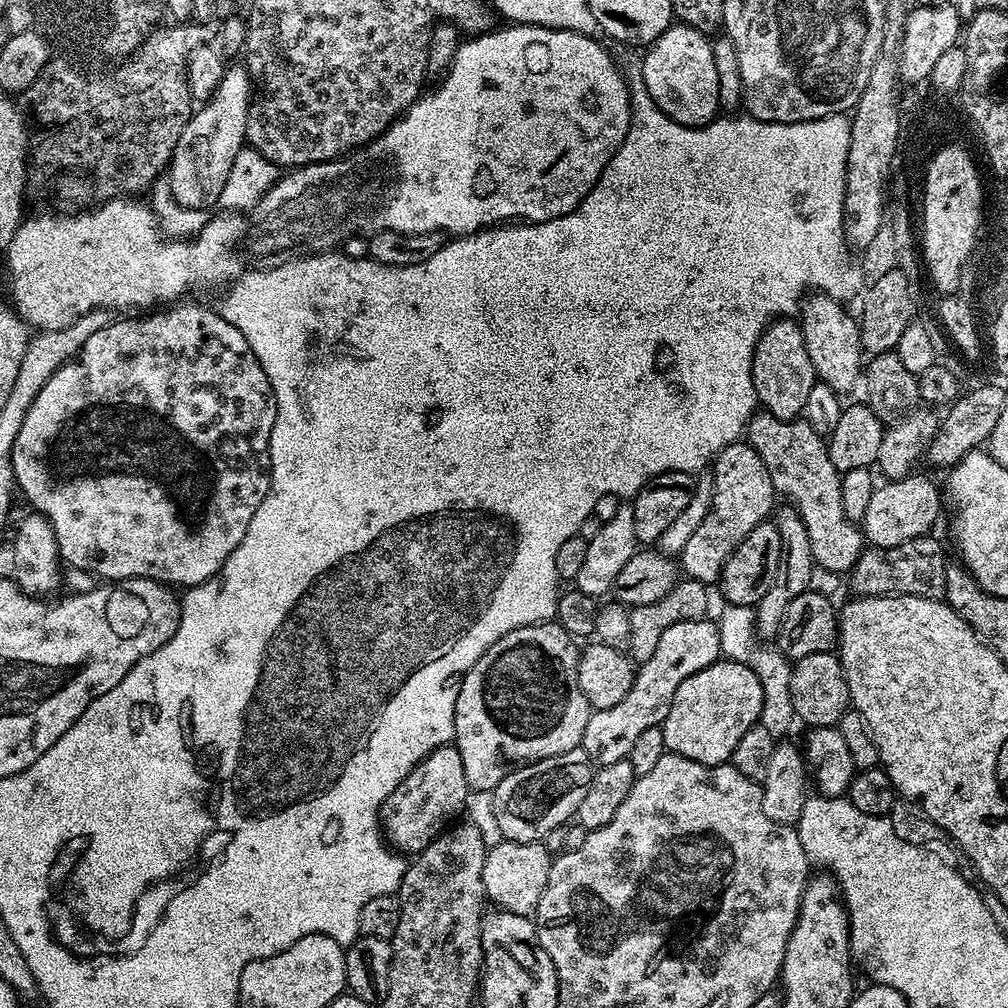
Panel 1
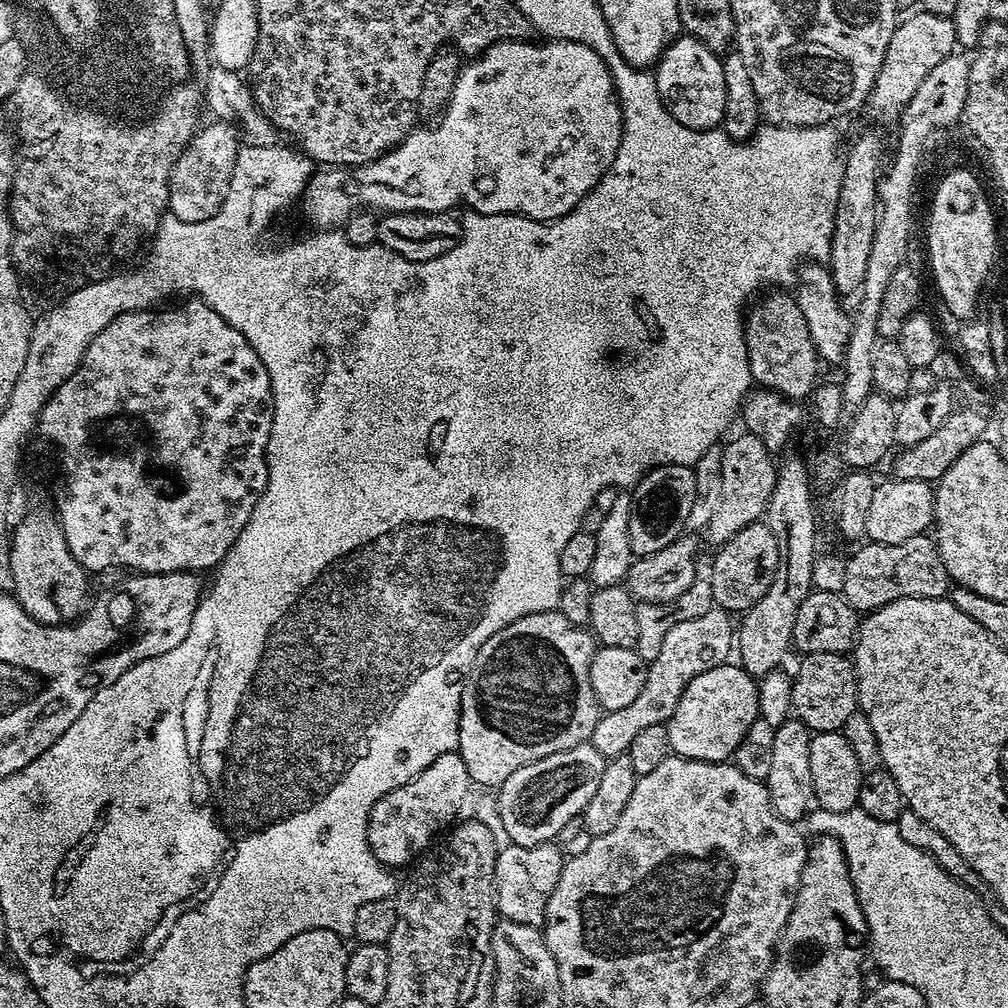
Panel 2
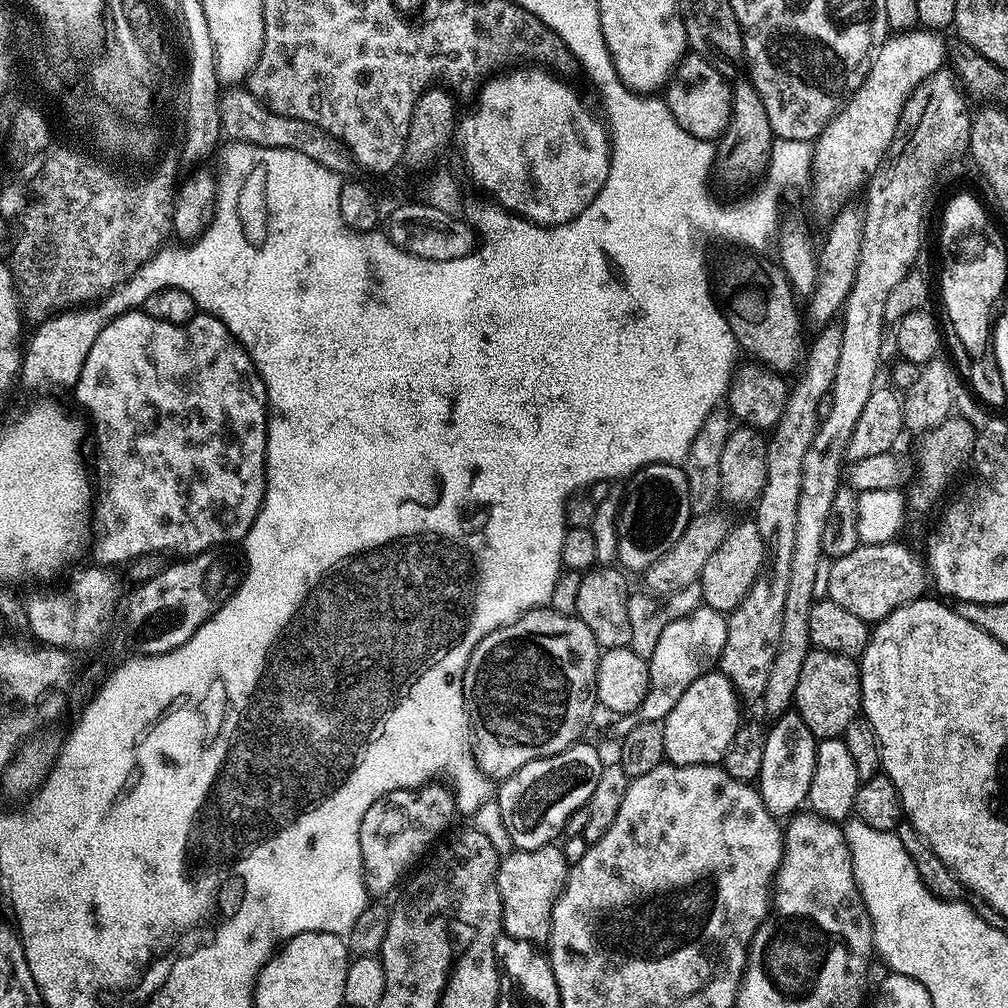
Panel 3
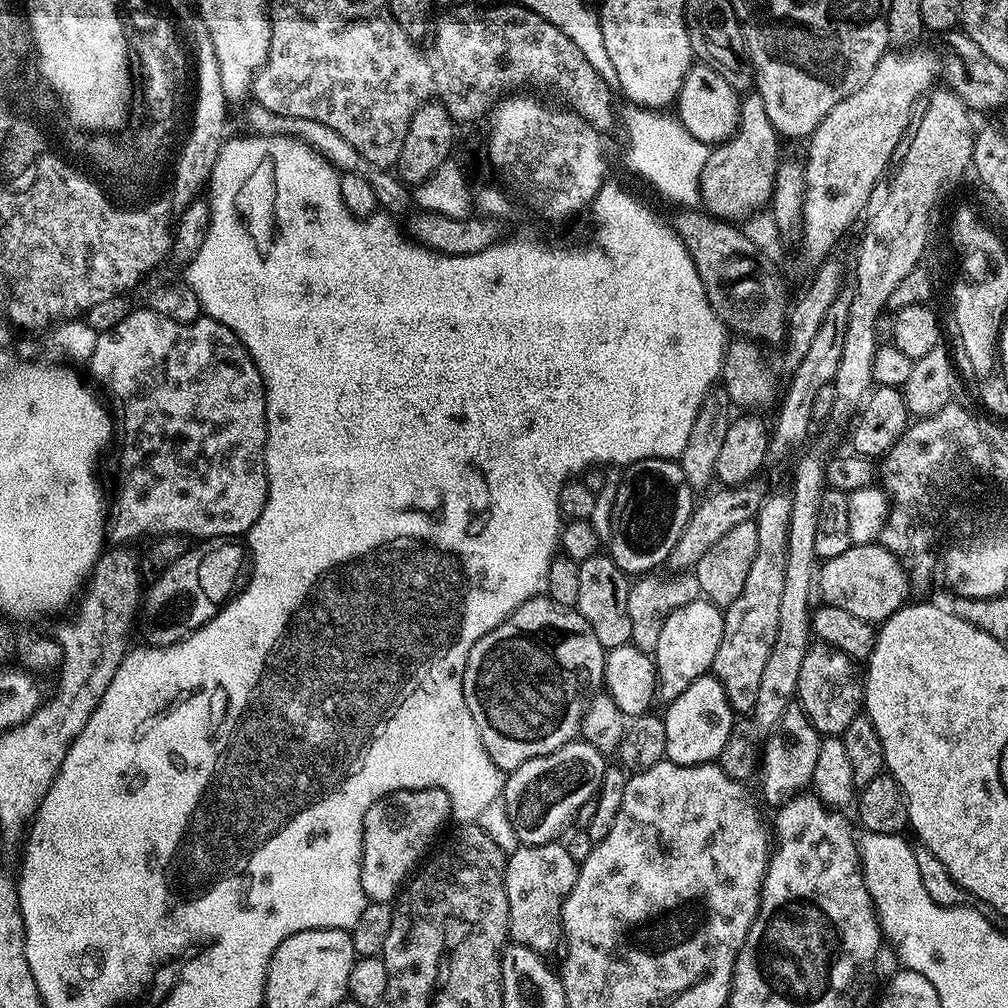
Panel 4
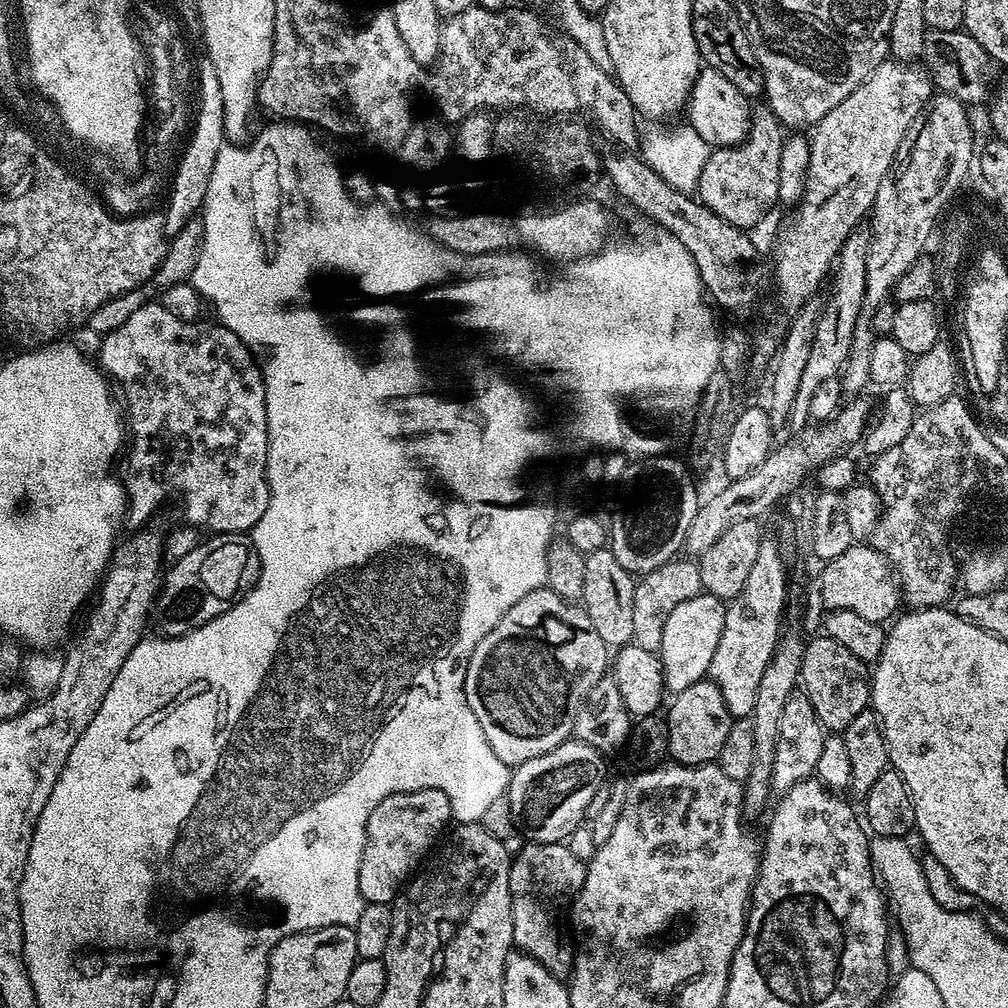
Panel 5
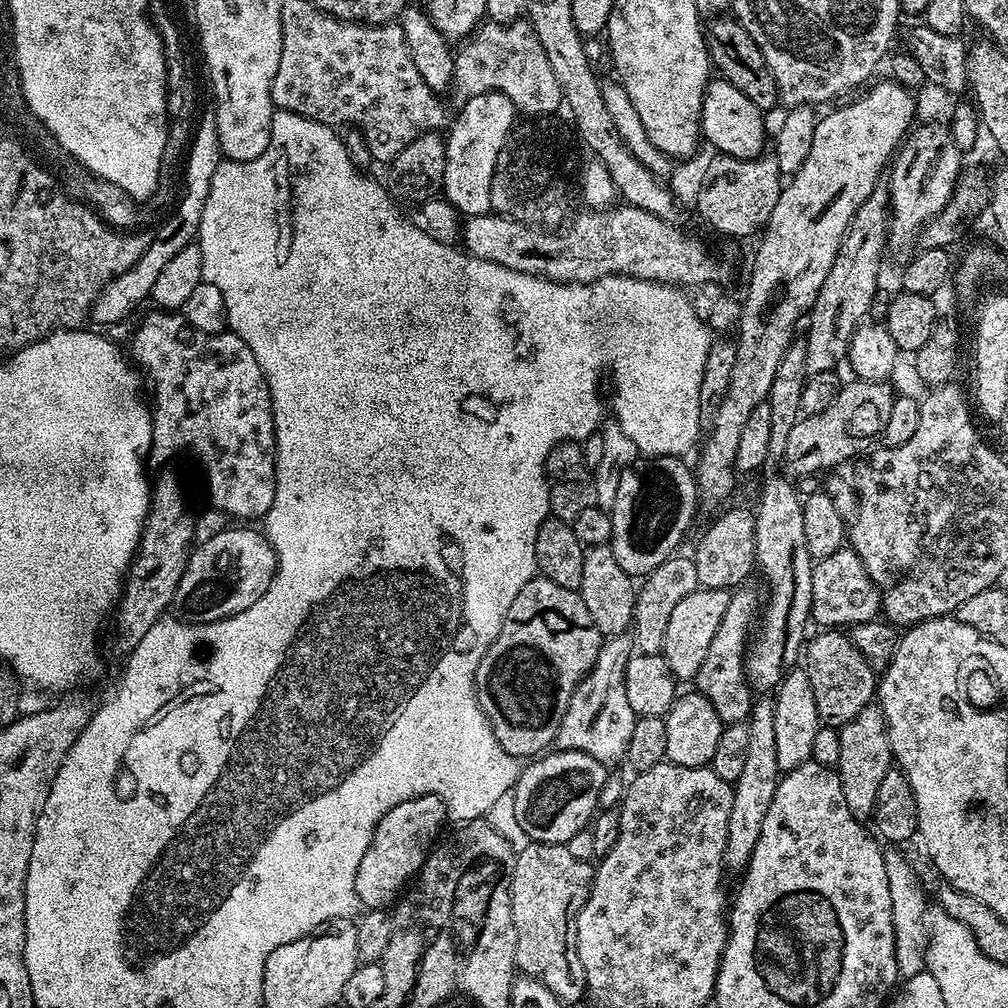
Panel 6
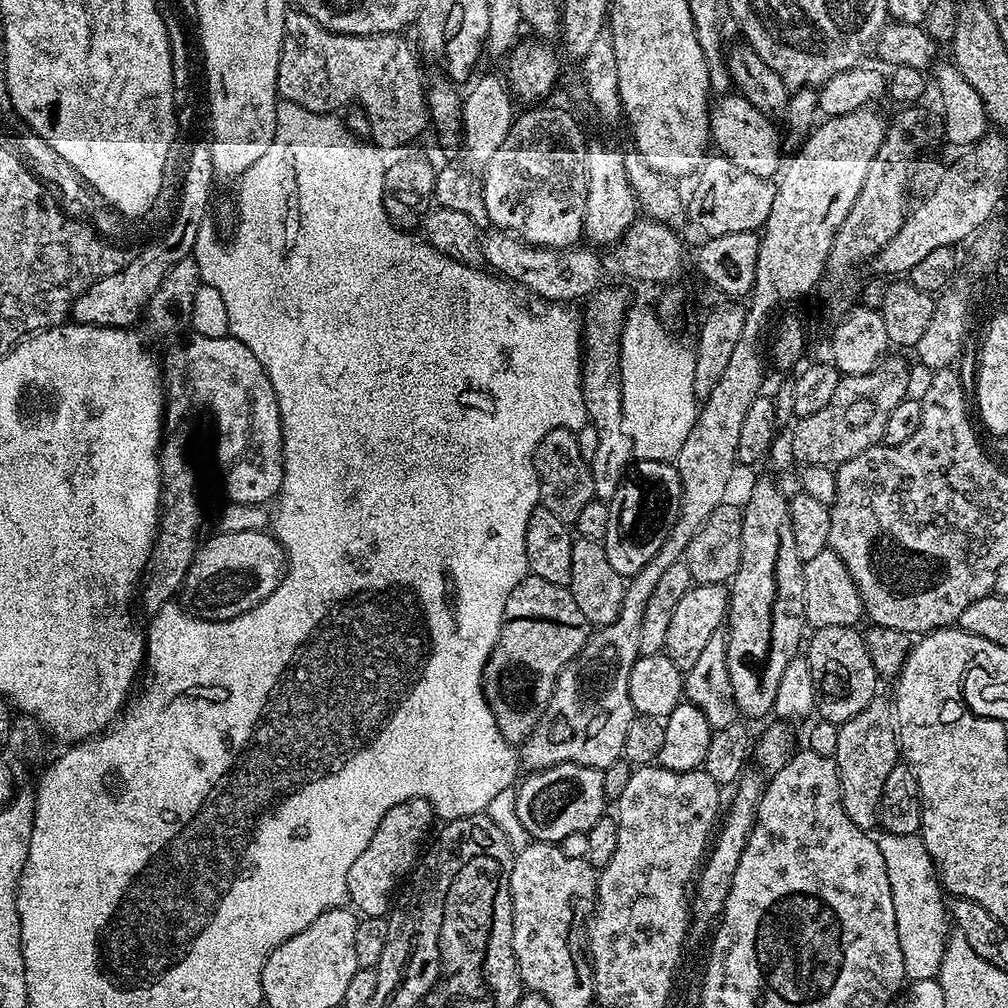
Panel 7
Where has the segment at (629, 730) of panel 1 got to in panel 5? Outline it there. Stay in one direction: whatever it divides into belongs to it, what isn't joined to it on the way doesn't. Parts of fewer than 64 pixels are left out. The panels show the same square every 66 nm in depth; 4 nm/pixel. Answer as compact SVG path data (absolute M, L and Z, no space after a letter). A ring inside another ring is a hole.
M707 594L686 598L686 602L681 602L671 612L670 618L666 618L658 655L664 671L664 687L669 693L686 690L686 686L694 686L694 682L707 677L710 662L714 659L714 650L718 650L718 638L722 638L722 626L725 622L725 601Z

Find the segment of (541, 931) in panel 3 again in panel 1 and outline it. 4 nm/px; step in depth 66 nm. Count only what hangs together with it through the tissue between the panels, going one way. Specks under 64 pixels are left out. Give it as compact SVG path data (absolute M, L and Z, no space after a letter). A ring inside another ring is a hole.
M503 839L488 849L486 862L482 866L482 882L484 895L492 900L497 909L510 914L522 914L535 917L538 902L542 902L542 890L546 890L546 882L550 878L550 870L554 856L543 843L527 844L517 840Z

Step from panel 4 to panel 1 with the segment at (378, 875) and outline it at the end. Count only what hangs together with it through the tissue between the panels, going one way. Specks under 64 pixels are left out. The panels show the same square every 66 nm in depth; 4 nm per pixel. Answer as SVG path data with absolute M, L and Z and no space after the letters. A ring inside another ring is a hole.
M444 744L440 748L435 748L426 759L414 766L414 770L410 770L410 774L406 774L406 778L402 778L402 782L396 787L386 798L386 802L380 808L380 827L386 837L387 843L391 845L395 851L401 854L419 854L422 850L426 850L426 846L430 846L430 842L435 840L441 832L445 831L457 819L456 815L463 813L468 806L468 793L470 789L466 782L466 770L462 766L462 754L458 754L458 750L452 744Z

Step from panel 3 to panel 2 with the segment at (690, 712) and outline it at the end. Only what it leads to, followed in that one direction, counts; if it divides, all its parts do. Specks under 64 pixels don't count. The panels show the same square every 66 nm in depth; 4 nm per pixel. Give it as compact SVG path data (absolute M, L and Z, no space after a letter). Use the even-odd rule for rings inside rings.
M725 662L706 674L698 674L678 698L678 706L666 725L670 749L687 760L705 760L711 764L727 761L742 734L761 715L757 681L736 662Z

